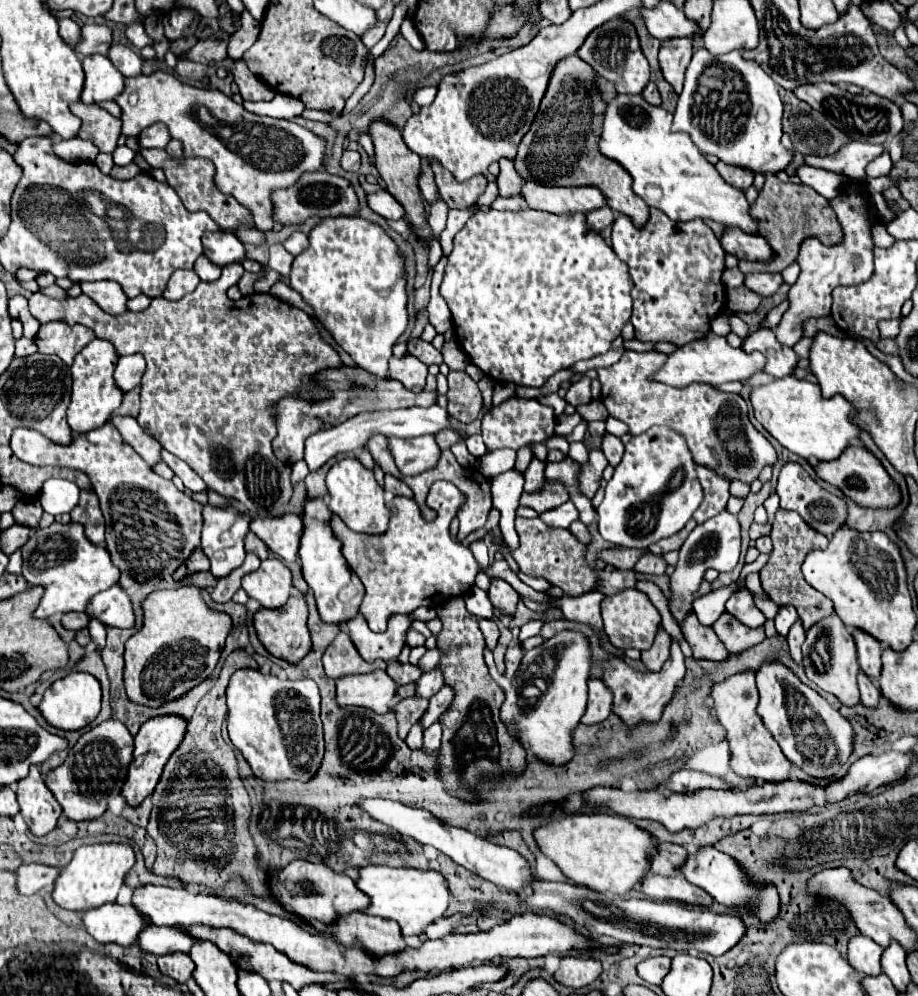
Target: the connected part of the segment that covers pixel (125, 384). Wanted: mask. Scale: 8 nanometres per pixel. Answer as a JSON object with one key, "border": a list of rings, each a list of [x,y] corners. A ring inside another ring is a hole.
{"border":[[[130,355],[130,357],[120,357],[114,369],[114,383],[122,393],[132,391],[136,385],[140,385],[142,373],[146,369],[146,361],[142,361],[142,357],[138,355]]]}

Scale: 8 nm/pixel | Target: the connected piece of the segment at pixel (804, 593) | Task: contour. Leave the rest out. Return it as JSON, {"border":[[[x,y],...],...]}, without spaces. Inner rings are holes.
{"border":[[[780,509],[776,513],[776,521],[774,521],[774,527],[772,527],[772,543],[774,543],[774,551],[772,551],[768,563],[760,569],[762,589],[768,593],[768,597],[778,607],[792,605],[798,611],[798,615],[800,615],[800,621],[804,625],[804,631],[808,631],[814,623],[818,623],[820,619],[830,617],[834,613],[834,607],[830,605],[830,599],[828,597],[822,597],[822,593],[818,593],[814,587],[810,587],[804,581],[802,571],[800,571],[802,561],[806,559],[806,555],[812,549],[826,549],[828,547],[828,539],[822,537],[820,533],[814,533],[802,521],[802,517],[798,513]]]}

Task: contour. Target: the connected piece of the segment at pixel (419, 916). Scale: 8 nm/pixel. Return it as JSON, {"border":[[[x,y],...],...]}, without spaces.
{"border":[[[366,865],[358,871],[356,887],[370,897],[370,905],[364,909],[368,915],[392,919],[400,925],[402,935],[420,935],[426,925],[444,915],[450,903],[450,891],[446,879],[436,871],[418,869],[394,869],[388,865]]]}

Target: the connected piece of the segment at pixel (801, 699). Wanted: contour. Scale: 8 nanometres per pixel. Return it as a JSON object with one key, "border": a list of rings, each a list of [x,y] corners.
{"border":[[[764,663],[756,673],[760,689],[758,715],[772,737],[782,747],[784,755],[814,779],[826,779],[826,771],[838,763],[846,763],[854,751],[854,729],[846,717],[828,705],[814,689],[800,683],[800,679],[782,663]]]}

